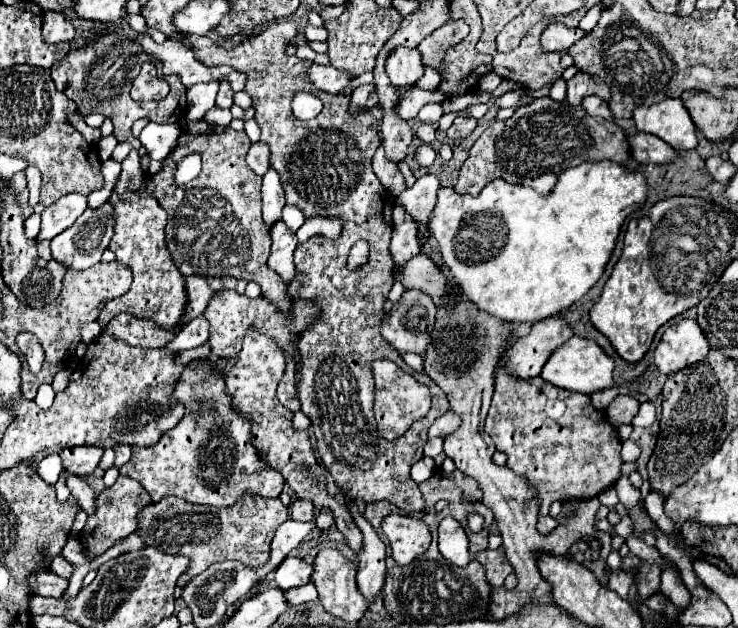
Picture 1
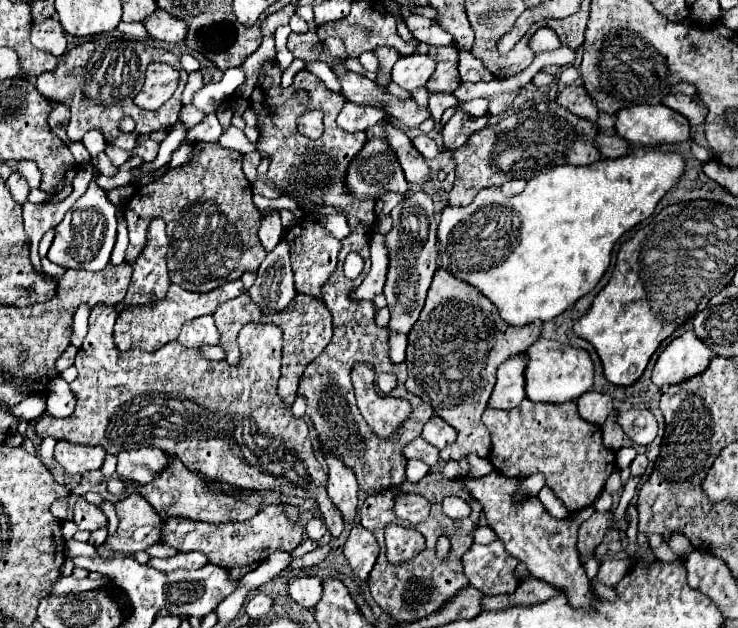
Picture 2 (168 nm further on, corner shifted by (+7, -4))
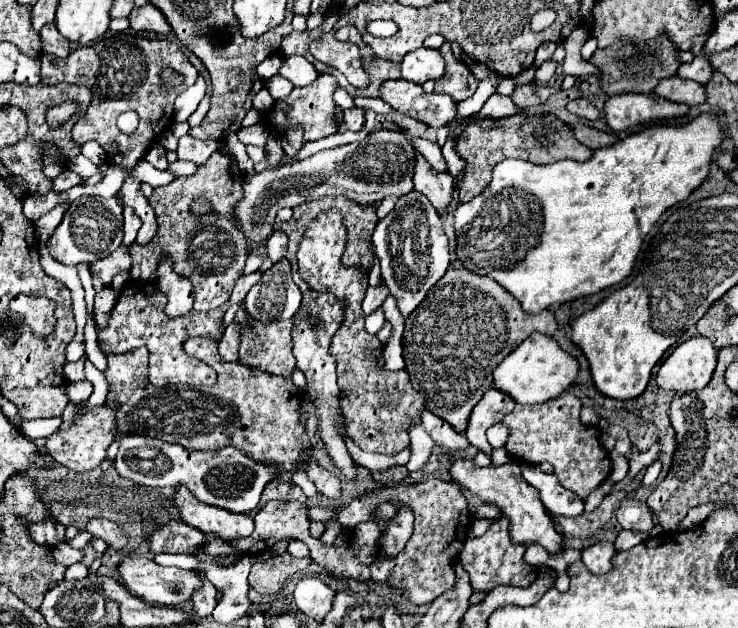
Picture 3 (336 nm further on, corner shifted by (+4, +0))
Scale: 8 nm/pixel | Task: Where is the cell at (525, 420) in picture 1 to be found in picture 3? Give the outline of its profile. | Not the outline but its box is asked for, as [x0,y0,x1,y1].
[503,392,611,500]

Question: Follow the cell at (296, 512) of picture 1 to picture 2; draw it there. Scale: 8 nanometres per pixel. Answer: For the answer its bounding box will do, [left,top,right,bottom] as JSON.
[305,518,326,542]

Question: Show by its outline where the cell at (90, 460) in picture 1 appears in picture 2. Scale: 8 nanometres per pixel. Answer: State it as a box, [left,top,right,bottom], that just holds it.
[54,440,106,474]

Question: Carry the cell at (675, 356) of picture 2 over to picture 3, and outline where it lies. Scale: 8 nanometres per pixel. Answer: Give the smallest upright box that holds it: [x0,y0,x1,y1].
[657,336,717,394]

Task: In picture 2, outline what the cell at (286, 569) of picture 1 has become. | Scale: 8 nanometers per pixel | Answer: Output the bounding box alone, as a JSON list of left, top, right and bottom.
[288,576,322,608]

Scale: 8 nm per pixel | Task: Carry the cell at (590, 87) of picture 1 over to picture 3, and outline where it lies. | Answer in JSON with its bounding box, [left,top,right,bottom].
[567,98,599,120]

